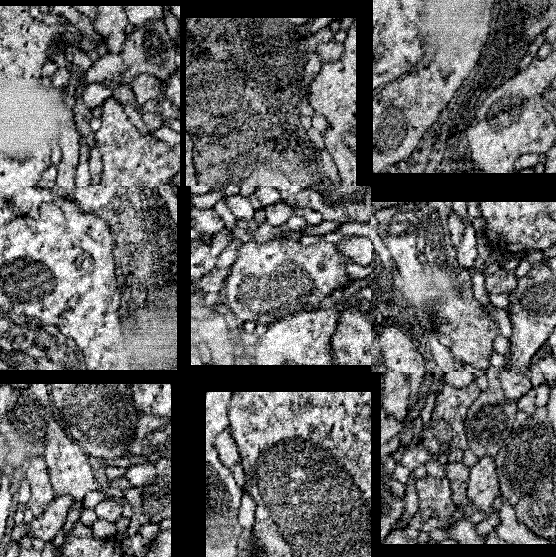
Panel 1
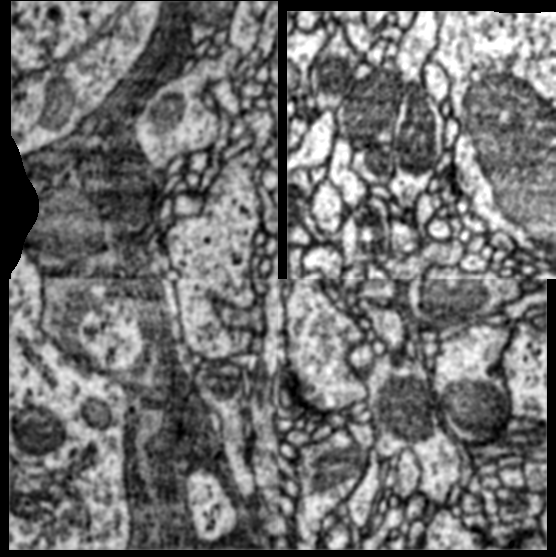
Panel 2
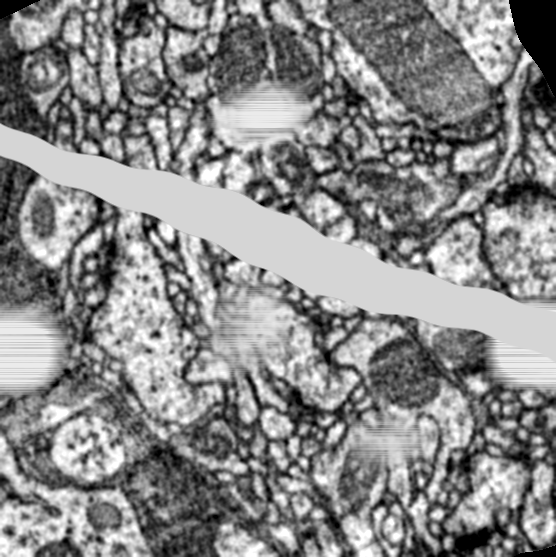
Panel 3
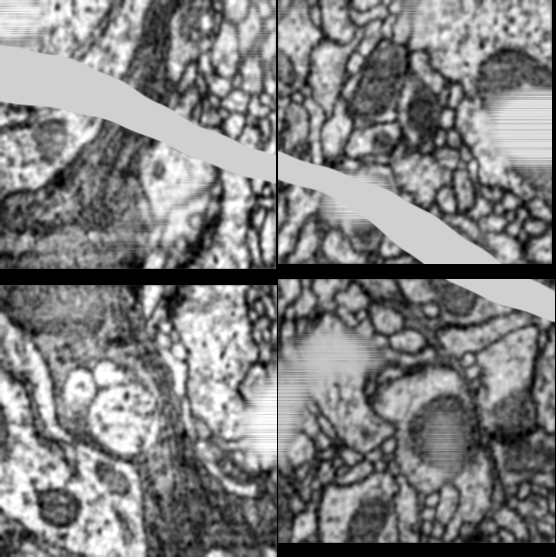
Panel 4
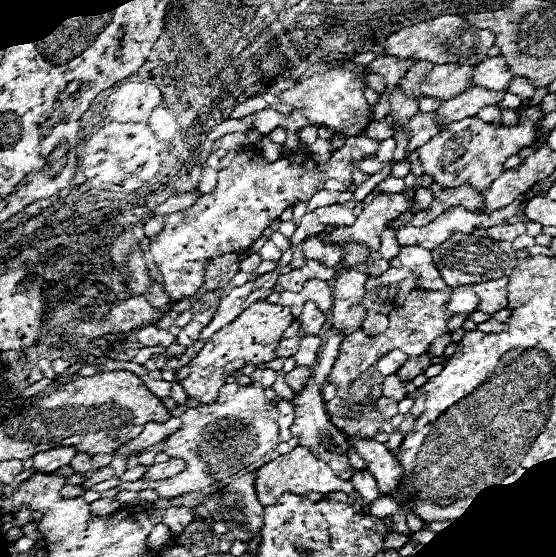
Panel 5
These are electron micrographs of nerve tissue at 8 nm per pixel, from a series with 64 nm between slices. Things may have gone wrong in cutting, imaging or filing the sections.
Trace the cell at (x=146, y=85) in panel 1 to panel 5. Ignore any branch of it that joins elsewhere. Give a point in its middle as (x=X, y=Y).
(x=312, y=320)

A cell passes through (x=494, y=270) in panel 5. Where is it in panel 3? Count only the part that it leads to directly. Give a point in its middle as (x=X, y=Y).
(x=237, y=74)

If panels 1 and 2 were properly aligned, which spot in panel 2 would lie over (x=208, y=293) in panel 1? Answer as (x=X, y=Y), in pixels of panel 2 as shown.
(x=389, y=298)

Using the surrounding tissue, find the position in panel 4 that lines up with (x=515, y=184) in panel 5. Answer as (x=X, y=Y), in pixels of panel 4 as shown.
(x=333, y=11)

